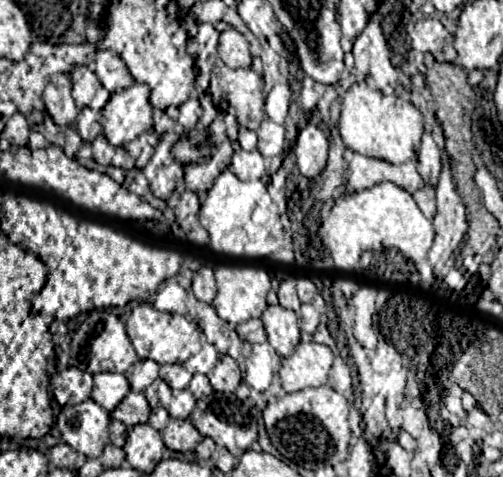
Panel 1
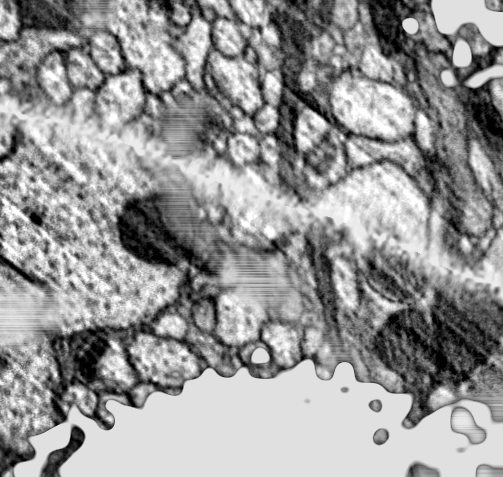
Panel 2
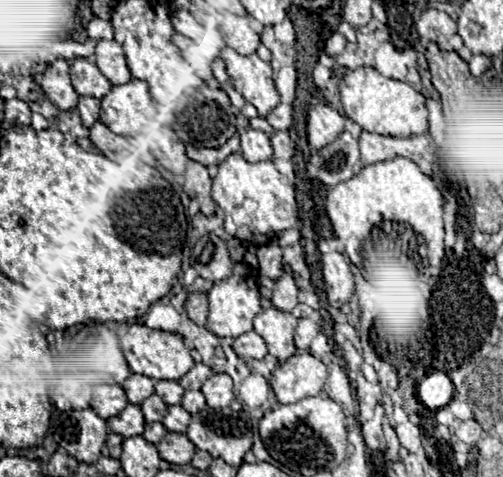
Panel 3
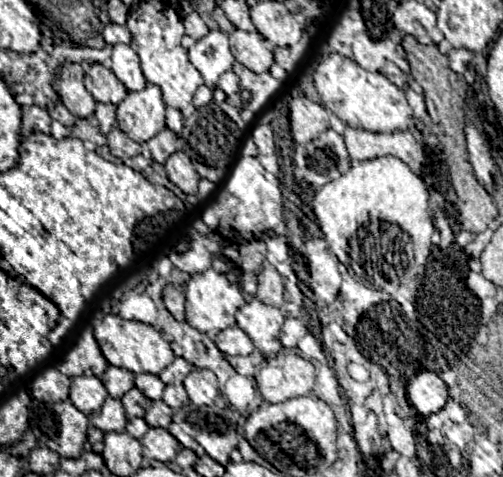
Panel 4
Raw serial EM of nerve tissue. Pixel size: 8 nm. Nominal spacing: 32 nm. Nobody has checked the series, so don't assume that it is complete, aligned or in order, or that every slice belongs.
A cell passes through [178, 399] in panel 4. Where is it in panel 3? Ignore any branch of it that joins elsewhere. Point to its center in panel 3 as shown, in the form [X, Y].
[193, 400]

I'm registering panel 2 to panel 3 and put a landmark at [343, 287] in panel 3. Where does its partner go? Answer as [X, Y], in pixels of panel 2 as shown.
[350, 296]

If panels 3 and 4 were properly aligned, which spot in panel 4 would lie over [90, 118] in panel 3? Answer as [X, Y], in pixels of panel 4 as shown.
[108, 124]

